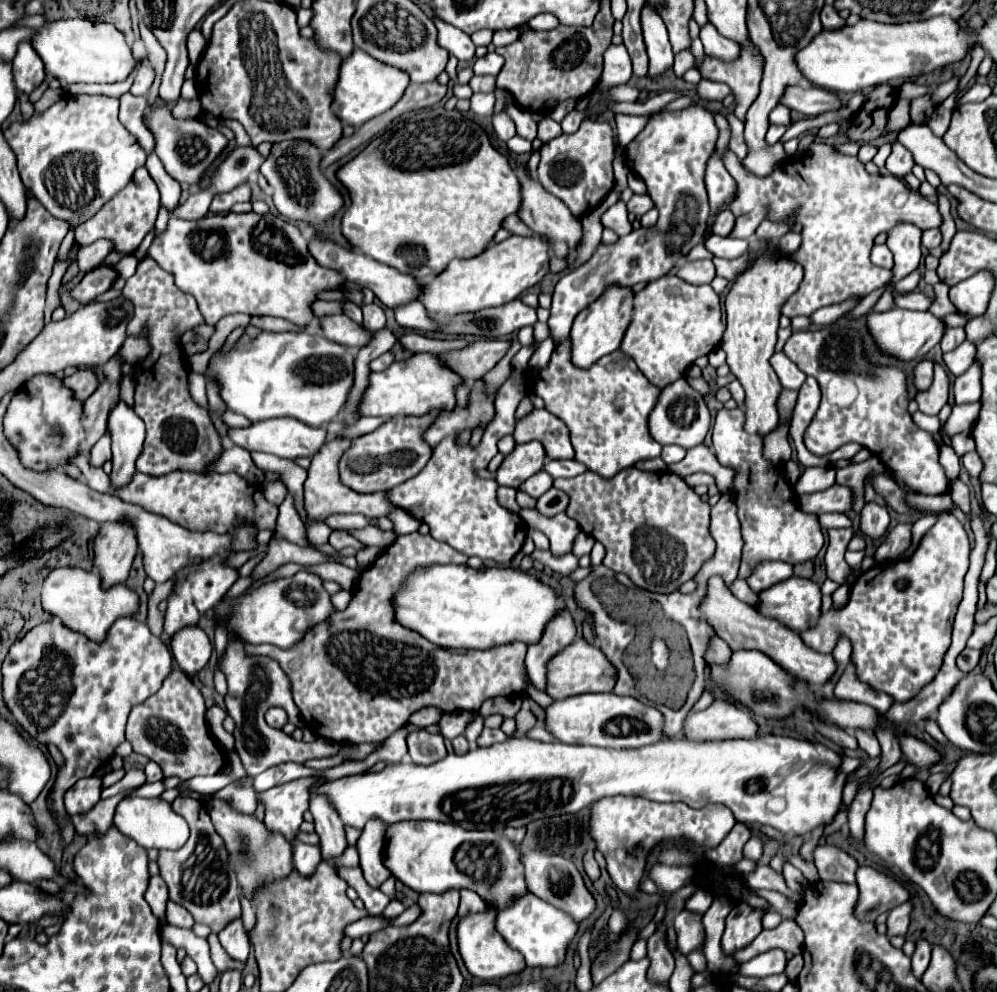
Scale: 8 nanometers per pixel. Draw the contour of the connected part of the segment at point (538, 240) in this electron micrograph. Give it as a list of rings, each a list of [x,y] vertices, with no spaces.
[[[509,237],[497,245],[489,245],[483,253],[471,259],[453,259],[445,271],[433,277],[429,283],[419,285],[417,301],[425,305],[431,313],[459,315],[459,313],[477,313],[487,307],[503,305],[513,301],[529,287],[535,287],[547,275],[549,247],[543,237]]]

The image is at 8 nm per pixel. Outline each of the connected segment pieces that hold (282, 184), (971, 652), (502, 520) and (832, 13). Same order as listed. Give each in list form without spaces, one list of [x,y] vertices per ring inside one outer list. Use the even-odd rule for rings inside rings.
[[[283,141],[273,145],[271,155],[265,159],[261,173],[273,187],[273,203],[281,215],[291,221],[309,221],[319,225],[343,207],[341,193],[323,177],[319,167],[321,151],[307,141]]]
[[[965,647],[965,651],[961,651],[961,655],[957,657],[957,667],[967,675],[979,665],[979,661],[981,661],[981,651]]]
[[[513,369],[511,377],[495,393],[493,399],[495,415],[491,423],[487,423],[485,427],[487,431],[483,431],[483,437],[477,447],[471,447],[469,443],[459,445],[457,435],[451,433],[439,445],[435,445],[429,463],[419,475],[387,491],[387,501],[407,511],[417,521],[427,523],[429,533],[435,539],[449,543],[455,551],[467,557],[475,555],[483,561],[493,561],[499,567],[511,563],[511,559],[521,549],[527,537],[527,525],[517,513],[507,511],[497,503],[495,491],[499,485],[495,481],[481,479],[477,471],[485,469],[489,459],[497,455],[497,441],[513,433],[515,407],[523,397],[525,397],[525,375]]]
[[[825,5],[821,11],[821,25],[825,29],[839,29],[845,25],[845,21],[839,17],[839,13],[831,5]]]

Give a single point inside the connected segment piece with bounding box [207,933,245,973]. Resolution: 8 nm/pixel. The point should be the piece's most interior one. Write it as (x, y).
(221, 960)

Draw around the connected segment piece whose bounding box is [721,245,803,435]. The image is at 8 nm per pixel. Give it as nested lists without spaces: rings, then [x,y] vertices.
[[[775,245],[765,255],[755,253],[755,263],[751,269],[741,273],[733,283],[725,307],[727,307],[727,329],[721,341],[723,351],[727,353],[727,365],[737,381],[745,389],[745,431],[767,435],[779,425],[777,399],[783,391],[777,373],[773,371],[769,359],[775,353],[781,305],[793,295],[803,279],[803,269],[795,261],[787,259],[789,255],[779,251]]]

